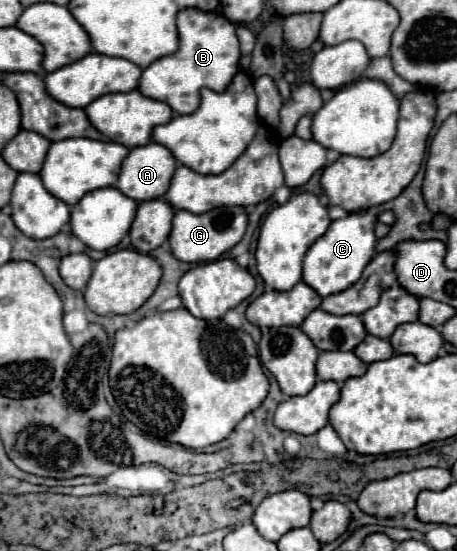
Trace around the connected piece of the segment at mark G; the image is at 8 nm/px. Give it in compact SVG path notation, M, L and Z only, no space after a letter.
M217 207L207 213L195 215L191 211L177 211L173 217L173 229L169 233L169 245L173 255L179 261L203 263L215 261L225 251L235 247L247 229L247 211L245 207Z

